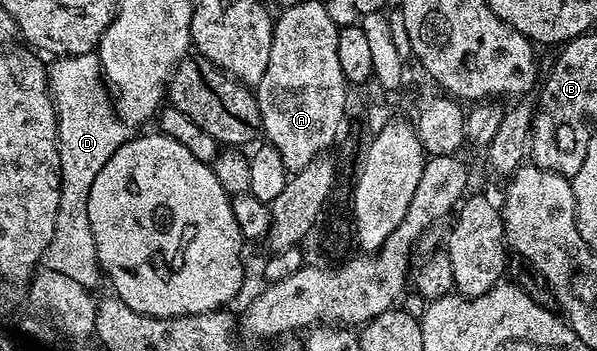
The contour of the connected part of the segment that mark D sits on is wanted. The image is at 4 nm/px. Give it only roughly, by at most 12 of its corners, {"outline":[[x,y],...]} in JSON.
{"outline":[[97,52],[49,62],[62,194],[44,265],[103,284],[88,195],[131,140]]}

